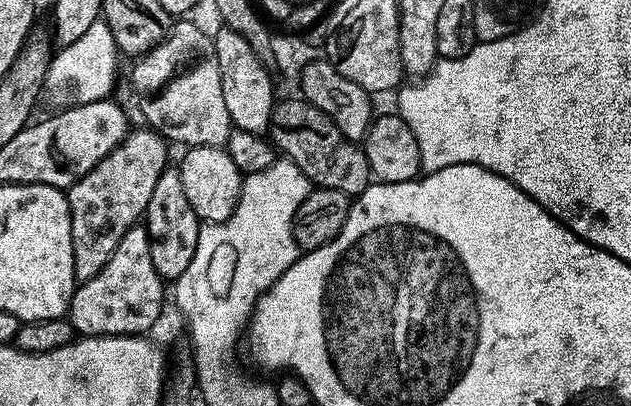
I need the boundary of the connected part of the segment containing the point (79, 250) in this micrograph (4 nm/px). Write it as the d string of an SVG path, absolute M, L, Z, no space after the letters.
M131 130L125 141L116 145L104 161L100 161L80 181L66 191L66 200L72 217L72 257L74 278L78 283L88 281L104 269L104 265L116 253L116 245L145 216L146 206L152 198L152 189L160 181L160 173L168 165L167 140L157 131Z

